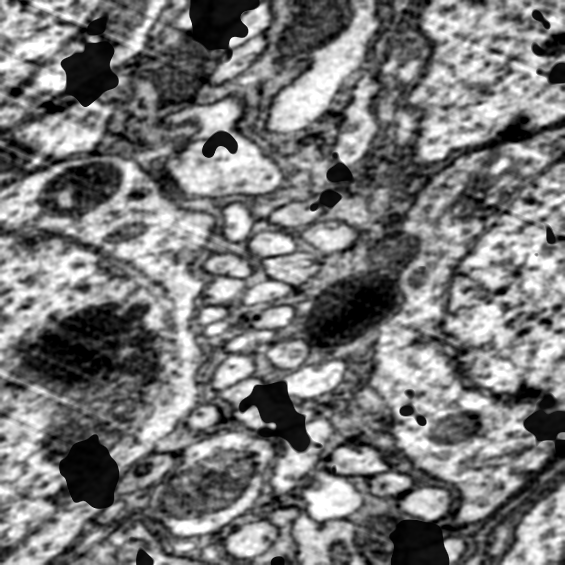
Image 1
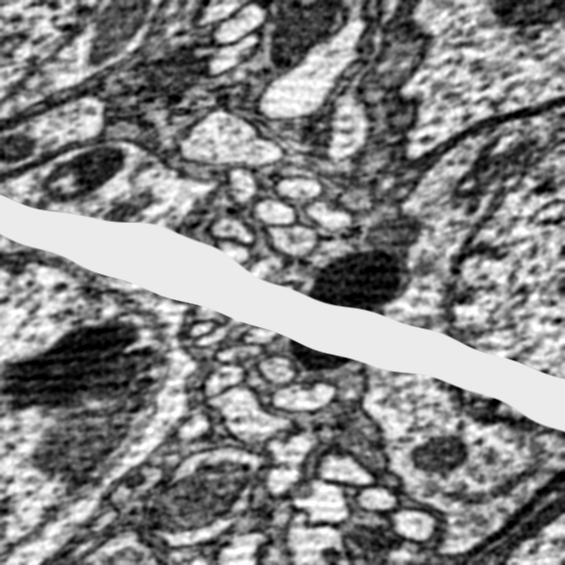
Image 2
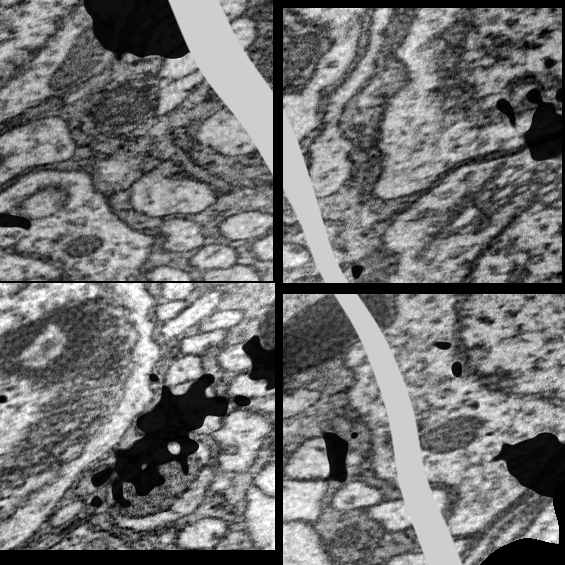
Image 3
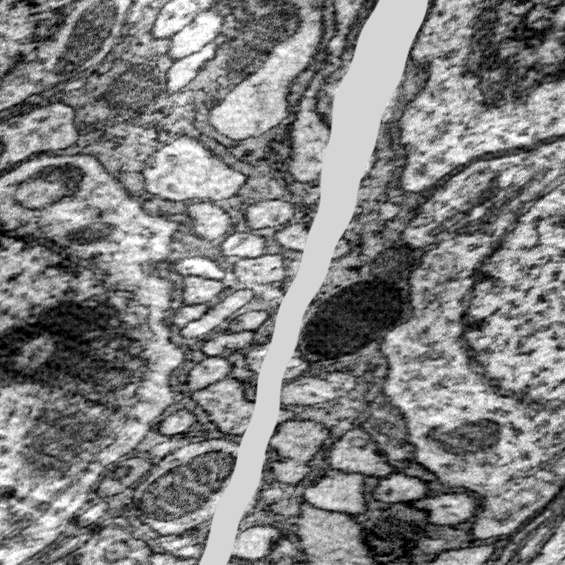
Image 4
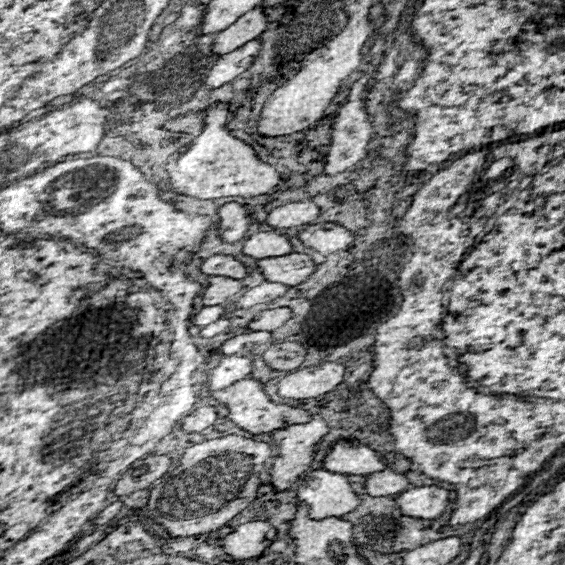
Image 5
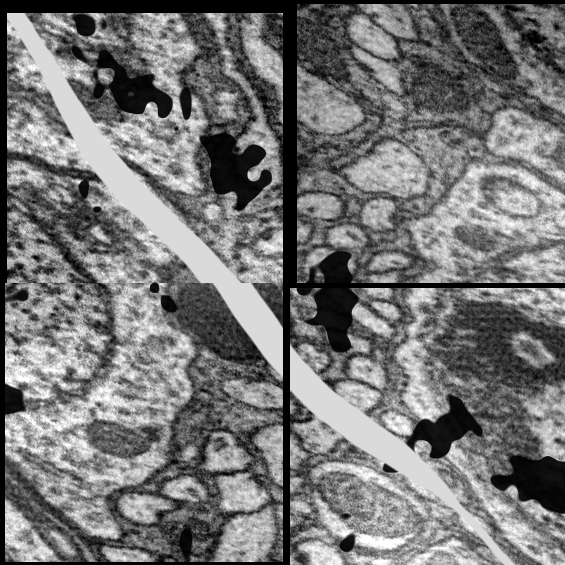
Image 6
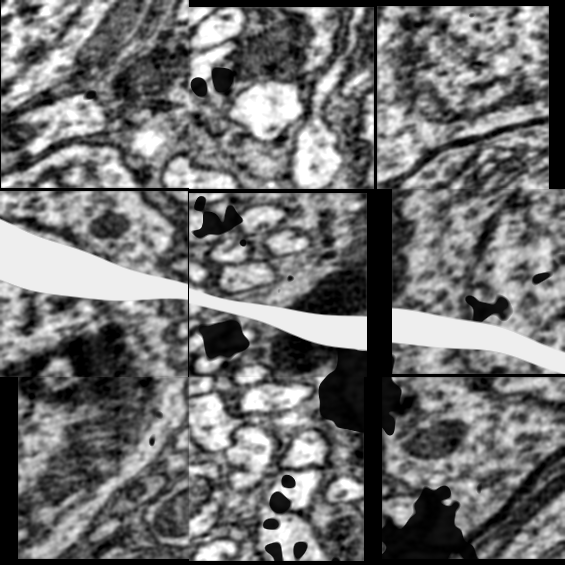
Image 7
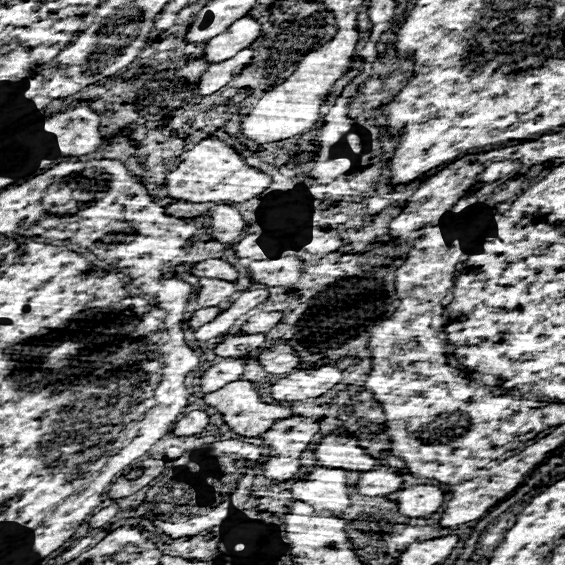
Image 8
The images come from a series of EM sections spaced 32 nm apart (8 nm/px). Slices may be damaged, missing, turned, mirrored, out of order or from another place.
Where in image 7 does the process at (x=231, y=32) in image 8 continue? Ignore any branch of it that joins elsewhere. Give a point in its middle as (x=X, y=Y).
(x=229, y=22)

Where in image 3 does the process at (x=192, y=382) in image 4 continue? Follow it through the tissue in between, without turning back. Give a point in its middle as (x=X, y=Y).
(x=191, y=366)

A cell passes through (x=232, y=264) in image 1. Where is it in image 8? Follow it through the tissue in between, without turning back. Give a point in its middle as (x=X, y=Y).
(x=219, y=268)

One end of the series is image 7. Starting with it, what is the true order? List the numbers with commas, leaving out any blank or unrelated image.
7, 3, 6, 4, 8, 2, 5, 1

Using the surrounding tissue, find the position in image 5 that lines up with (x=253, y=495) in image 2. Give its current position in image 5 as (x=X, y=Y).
(x=257, y=484)

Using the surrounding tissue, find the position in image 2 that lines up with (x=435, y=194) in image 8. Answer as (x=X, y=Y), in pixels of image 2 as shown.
(x=442, y=173)

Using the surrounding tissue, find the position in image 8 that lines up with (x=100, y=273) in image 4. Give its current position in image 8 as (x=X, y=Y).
(x=121, y=279)

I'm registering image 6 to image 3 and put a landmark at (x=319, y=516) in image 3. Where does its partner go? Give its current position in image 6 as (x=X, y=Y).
(x=224, y=507)

